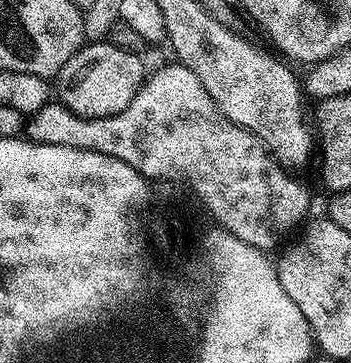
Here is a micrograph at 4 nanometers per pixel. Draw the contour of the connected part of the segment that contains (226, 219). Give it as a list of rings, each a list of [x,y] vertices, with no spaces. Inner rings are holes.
[[[182,65],[174,66],[161,67],[154,75],[152,72],[135,93],[131,105],[127,105],[123,113],[106,119],[84,119],[75,112],[68,111],[60,102],[51,101],[34,115],[28,116],[28,138],[47,146],[71,146],[98,151],[126,162],[139,174],[147,177],[175,177],[193,190],[206,212],[220,226],[247,245],[258,247],[266,253],[272,252],[272,247],[292,227],[300,228],[309,215],[309,195],[305,192],[304,185],[299,180],[292,179],[289,176],[292,174],[274,159],[268,147],[247,128],[233,123],[220,111],[219,105],[191,69]]]

